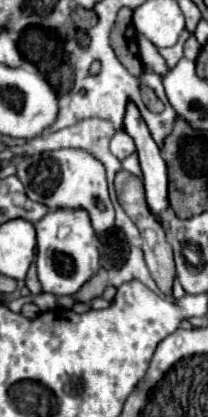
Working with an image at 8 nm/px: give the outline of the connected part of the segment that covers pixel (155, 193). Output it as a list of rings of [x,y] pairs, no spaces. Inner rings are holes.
[[[133,101],[127,103],[127,111],[123,117],[125,131],[133,137],[139,153],[139,161],[143,167],[143,183],[147,191],[147,205],[149,209],[161,217],[161,211],[169,207],[167,201],[167,167],[161,157],[161,149],[153,141],[143,117],[139,115],[139,109]]]

